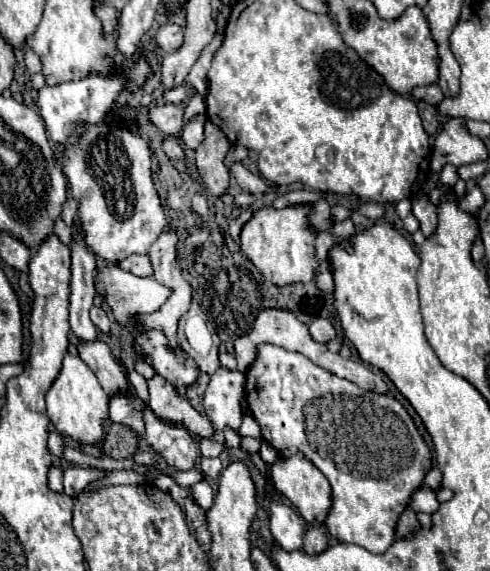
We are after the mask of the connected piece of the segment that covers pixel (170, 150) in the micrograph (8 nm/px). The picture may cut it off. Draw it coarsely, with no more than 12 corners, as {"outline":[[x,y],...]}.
{"outline":[[177,138],[163,140],[163,152],[169,160],[183,156]]}

